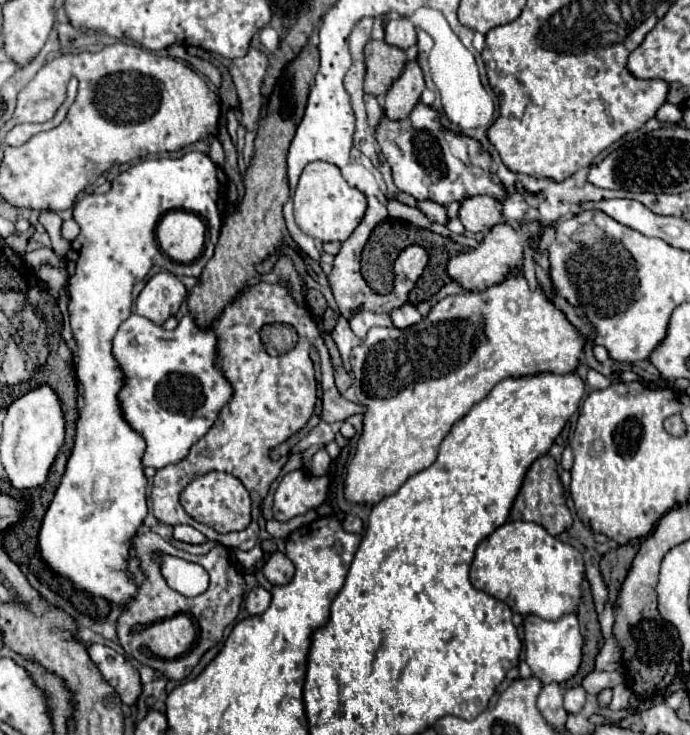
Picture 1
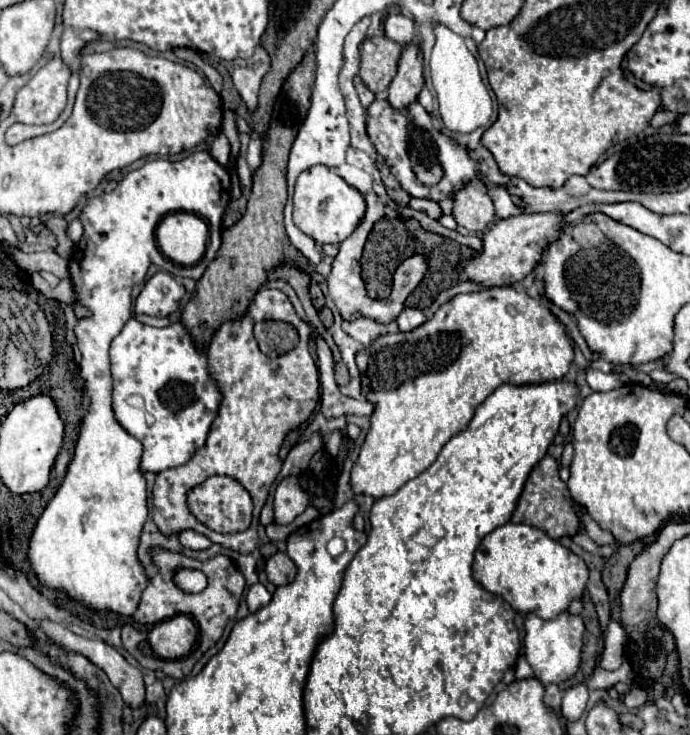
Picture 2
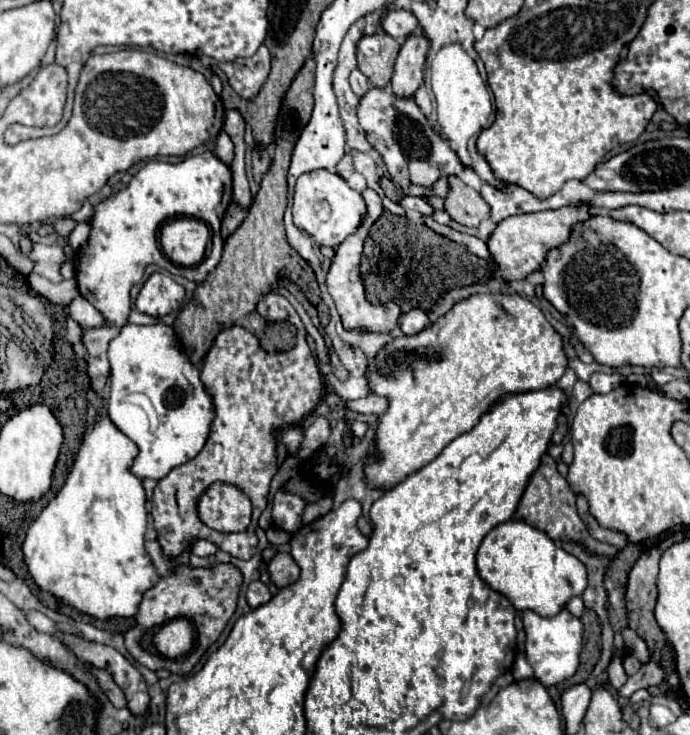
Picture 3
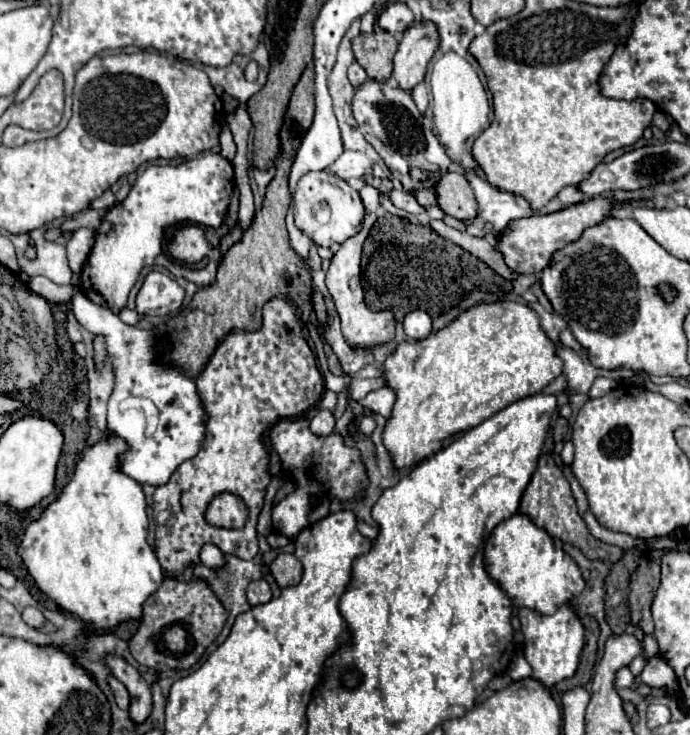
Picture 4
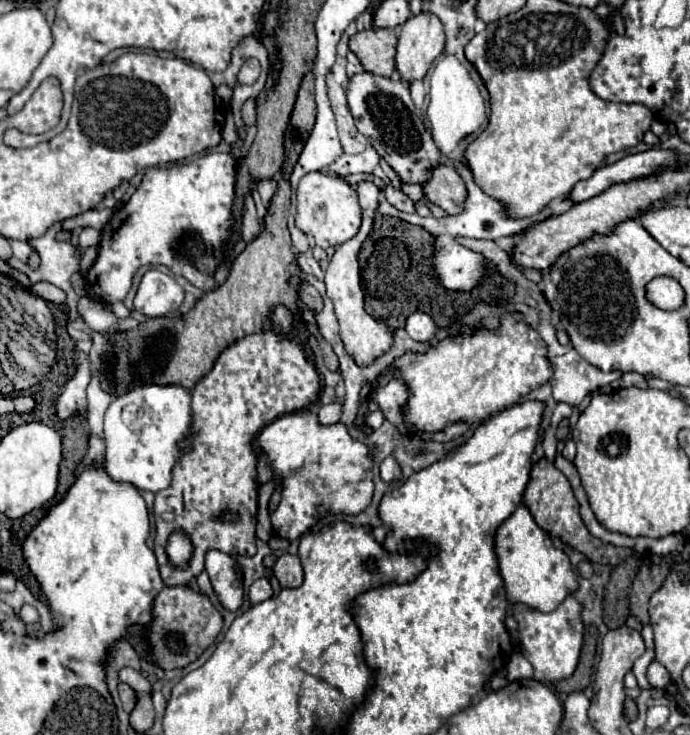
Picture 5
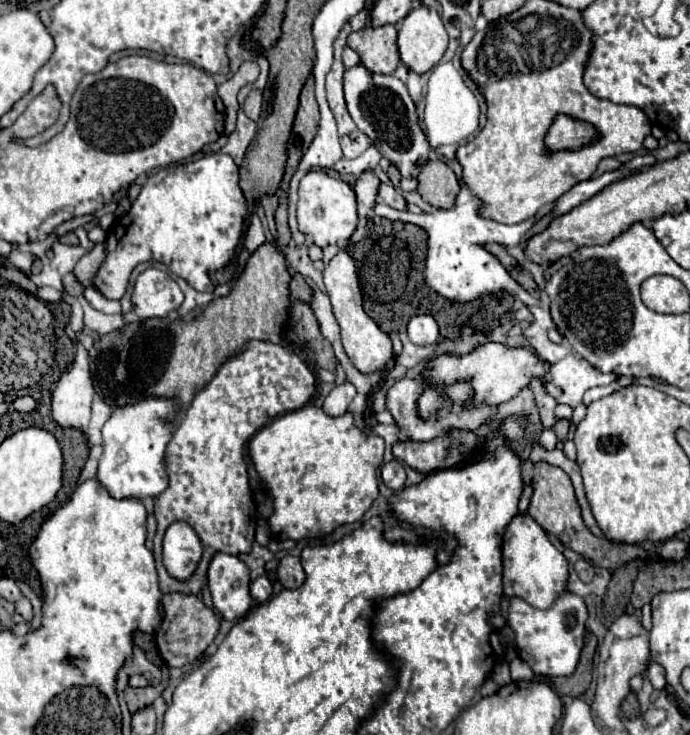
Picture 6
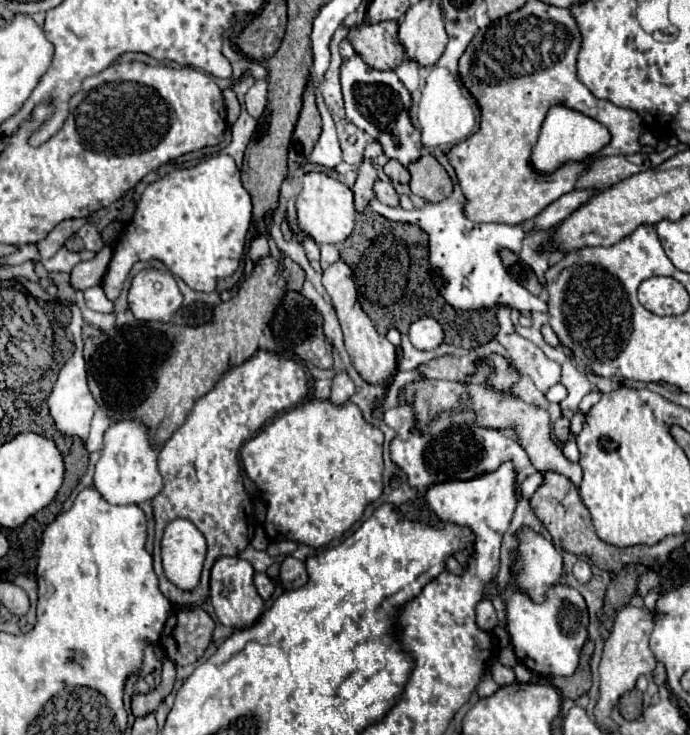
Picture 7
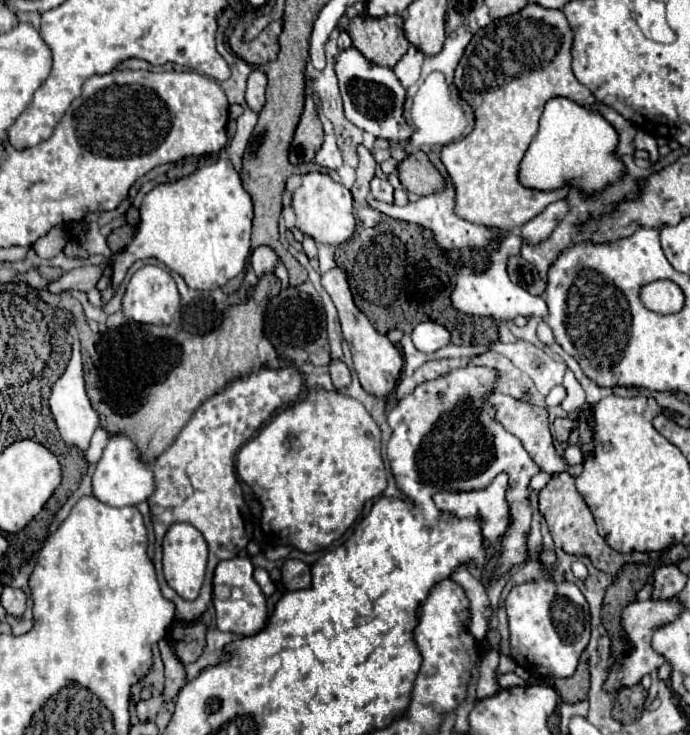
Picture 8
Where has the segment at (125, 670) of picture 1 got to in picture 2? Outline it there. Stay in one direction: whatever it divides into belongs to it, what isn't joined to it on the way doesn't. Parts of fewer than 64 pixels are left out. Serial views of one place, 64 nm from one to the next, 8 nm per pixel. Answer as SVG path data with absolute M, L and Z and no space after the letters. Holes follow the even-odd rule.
M44 620L42 622L42 630L48 634L48 638L50 640L54 640L56 644L60 644L60 646L64 646L66 650L76 650L76 652L80 652L80 654L84 654L92 664L96 664L98 668L102 668L104 672L106 672L106 676L108 676L108 680L120 690L120 694L122 694L122 698L124 698L124 702L130 706L130 708L138 708L142 702L144 702L144 682L142 682L142 674L140 674L140 670L138 668L134 668L114 646L110 646L110 644L106 644L106 642L102 642L102 640L88 640L88 638L80 638L80 636L76 636L74 632L70 632L66 626L62 626L62 624L56 624L56 622L52 622L52 620Z

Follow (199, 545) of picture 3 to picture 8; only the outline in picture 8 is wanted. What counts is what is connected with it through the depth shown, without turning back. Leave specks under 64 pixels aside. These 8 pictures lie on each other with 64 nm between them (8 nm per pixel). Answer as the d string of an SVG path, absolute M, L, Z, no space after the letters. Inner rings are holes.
M230 558L222 560L216 570L214 570L214 584L226 584L230 588L230 598L228 600L218 600L212 598L214 608L216 608L216 624L218 630L222 632L234 632L238 636L252 636L258 630L264 628L268 620L268 610L266 610L266 598L260 592L260 586L256 584L254 576L254 566L248 558Z

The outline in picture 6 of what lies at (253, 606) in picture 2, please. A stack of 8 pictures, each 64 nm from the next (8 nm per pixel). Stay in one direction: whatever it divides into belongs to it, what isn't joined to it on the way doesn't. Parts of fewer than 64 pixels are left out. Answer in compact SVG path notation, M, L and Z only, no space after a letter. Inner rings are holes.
M266 576L256 578L256 580L250 584L250 594L252 594L254 602L258 602L258 604L266 602L266 600L270 598L270 594L272 594L272 584L270 584L270 580L268 580Z

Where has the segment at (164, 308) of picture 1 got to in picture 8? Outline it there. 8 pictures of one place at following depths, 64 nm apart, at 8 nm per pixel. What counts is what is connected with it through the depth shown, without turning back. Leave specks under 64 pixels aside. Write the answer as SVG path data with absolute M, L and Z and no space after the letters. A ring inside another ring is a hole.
M144 266L140 268L126 286L126 296L122 300L124 314L142 324L170 324L174 312L180 306L180 294L174 278L160 266Z

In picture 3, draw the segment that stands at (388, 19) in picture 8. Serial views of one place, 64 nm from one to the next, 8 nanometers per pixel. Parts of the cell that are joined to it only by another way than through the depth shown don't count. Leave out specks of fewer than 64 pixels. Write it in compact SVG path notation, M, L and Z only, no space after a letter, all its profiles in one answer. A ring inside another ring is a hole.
M374 34L358 44L358 70L368 78L372 88L386 88L394 72L394 60L400 44L388 34ZM366 48L366 50L364 50Z

